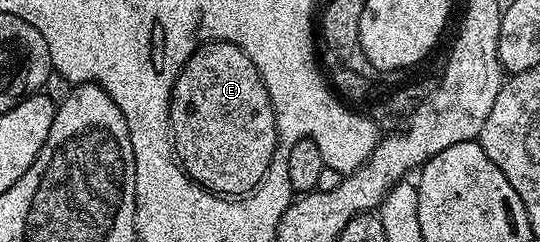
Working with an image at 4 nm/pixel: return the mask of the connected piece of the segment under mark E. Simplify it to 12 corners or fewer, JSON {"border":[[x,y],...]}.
{"border":[[227,40],[170,92],[182,171],[215,195],[258,187],[278,127],[263,76]]}

